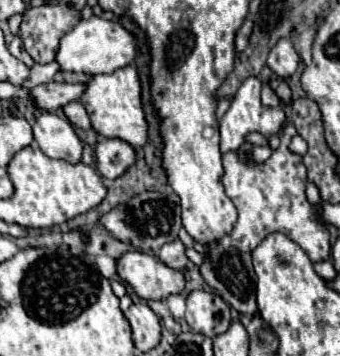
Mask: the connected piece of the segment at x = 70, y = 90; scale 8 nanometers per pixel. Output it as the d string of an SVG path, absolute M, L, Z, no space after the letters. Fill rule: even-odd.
M47 82L47 84L39 84L35 88L31 88L31 96L33 96L33 106L39 110L59 110L61 106L65 106L67 102L77 100L83 94L85 86L83 84L63 84L63 82Z

